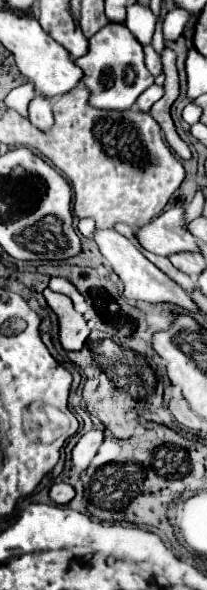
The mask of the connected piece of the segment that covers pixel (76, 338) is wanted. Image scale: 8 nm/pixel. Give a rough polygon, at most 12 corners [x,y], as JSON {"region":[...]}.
{"region":[[44,289],[64,351],[80,351],[90,329],[72,301]]}

